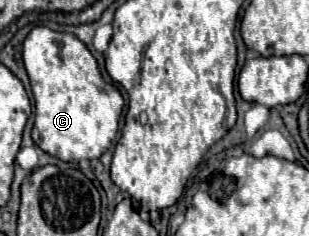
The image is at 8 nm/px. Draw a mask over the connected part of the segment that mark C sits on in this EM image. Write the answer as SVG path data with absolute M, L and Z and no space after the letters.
M35 27L23 41L23 65L29 75L31 93L35 97L35 125L31 131L35 145L41 147L47 155L57 157L61 161L101 157L111 147L111 141L117 135L123 97L115 85L103 81L91 51L75 35L57 33L47 27Z

